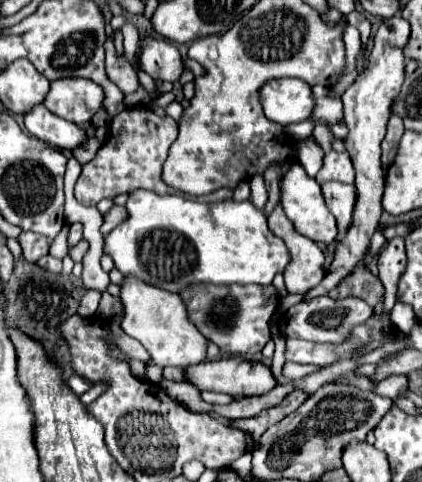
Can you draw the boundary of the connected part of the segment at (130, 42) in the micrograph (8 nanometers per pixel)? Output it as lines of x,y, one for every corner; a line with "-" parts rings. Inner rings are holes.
126,22
124,26
122,26
121,32
124,38
123,40
124,56
128,58
134,70
138,72
140,68
137,67
133,62
136,51
138,50
138,41
139,41
138,31
132,23

